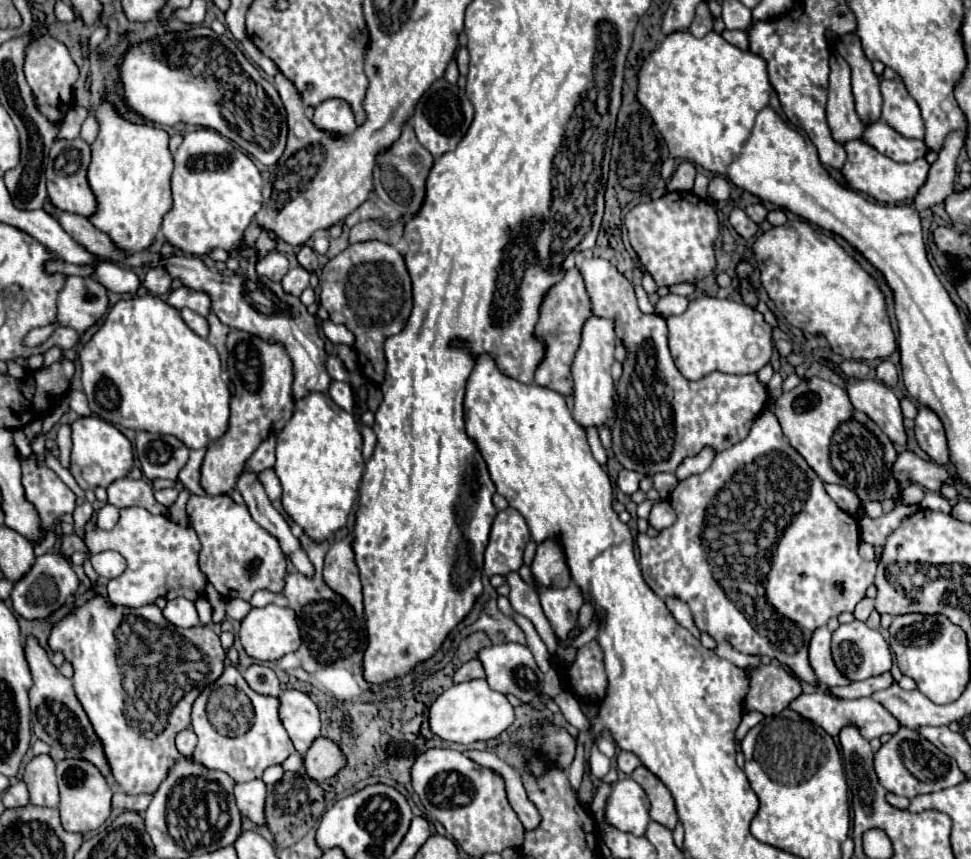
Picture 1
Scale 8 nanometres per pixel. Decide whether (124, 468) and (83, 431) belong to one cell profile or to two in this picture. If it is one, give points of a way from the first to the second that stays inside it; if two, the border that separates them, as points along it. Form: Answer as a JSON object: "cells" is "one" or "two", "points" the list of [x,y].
{"cells":"one","points":[[99,448]]}

